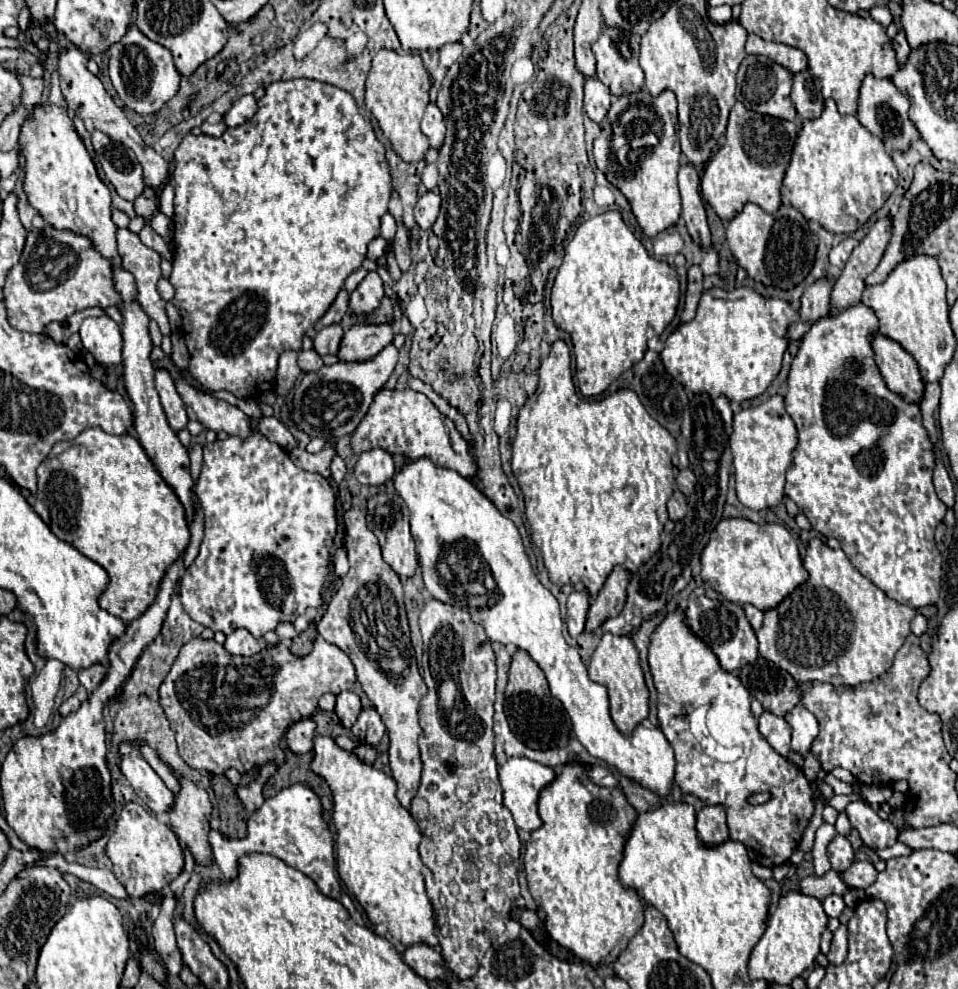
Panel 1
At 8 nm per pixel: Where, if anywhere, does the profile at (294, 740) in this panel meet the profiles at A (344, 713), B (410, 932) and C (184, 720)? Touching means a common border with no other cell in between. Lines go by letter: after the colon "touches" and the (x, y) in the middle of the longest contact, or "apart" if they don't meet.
A: apart
B: touches (313, 742)
C: touches (294, 723)

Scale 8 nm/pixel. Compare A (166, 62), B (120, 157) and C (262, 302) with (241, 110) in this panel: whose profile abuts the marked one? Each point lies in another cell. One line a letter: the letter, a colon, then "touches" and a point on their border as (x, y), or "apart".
A: apart
B: apart
C: touches (247, 119)

